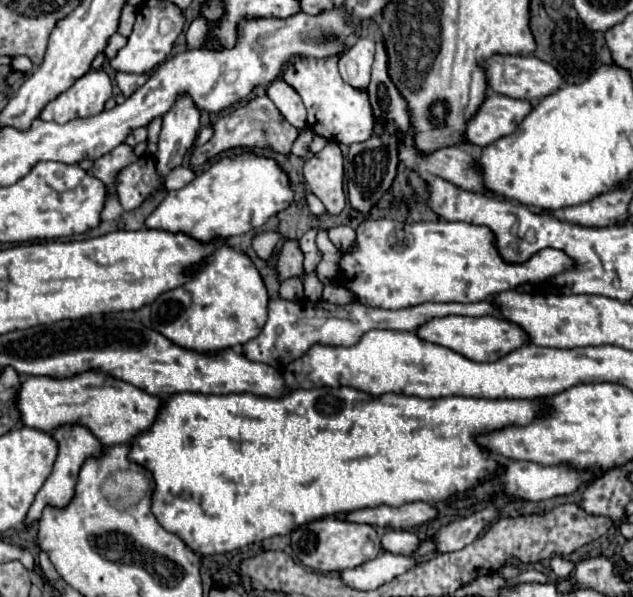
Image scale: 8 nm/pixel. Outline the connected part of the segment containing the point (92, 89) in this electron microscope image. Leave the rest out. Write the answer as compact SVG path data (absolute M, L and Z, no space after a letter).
M87 71L81 79L73 83L57 99L49 101L41 111L43 121L67 123L77 117L99 115L105 107L105 101L111 97L113 85L105 71Z

